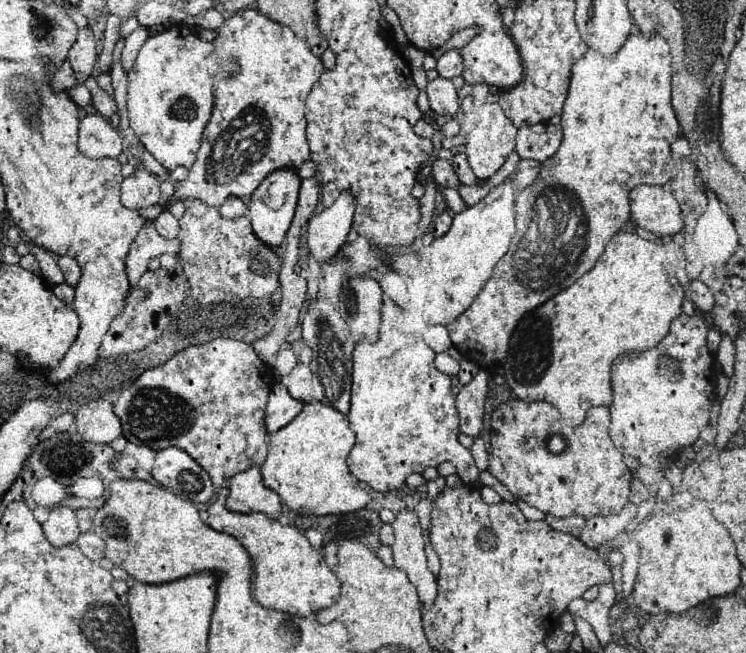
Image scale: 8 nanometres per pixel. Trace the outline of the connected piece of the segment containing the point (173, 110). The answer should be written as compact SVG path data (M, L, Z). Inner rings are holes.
M181 29L153 33L141 47L131 73L123 69L121 50L115 49L109 72L113 90L127 90L129 85L126 95L129 95L127 107L131 127L145 149L167 171L173 171L175 167L189 169L195 163L201 135L215 103L213 83L217 65L215 45L195 37L193 33L183 33Z

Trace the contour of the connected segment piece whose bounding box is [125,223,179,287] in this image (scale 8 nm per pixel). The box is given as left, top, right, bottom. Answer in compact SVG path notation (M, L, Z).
M153 223L145 225L143 231L139 233L139 237L133 241L131 251L127 255L127 277L129 277L129 285L135 287L139 277L149 269L149 261L153 257L159 257L163 253L175 253L177 251L177 243L169 243L169 241L157 241L157 229Z

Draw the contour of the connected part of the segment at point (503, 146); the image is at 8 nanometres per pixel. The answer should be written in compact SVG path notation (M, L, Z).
M483 103L483 105L473 107L469 113L461 117L459 125L461 125L461 133L467 135L465 153L469 157L469 165L473 173L477 175L477 179L483 181L505 163L509 153L513 153L515 139L517 139L517 127L507 119L507 115L497 103Z

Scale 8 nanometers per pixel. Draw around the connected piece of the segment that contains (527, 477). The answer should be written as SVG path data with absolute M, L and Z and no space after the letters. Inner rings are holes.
M513 397L493 413L493 421L499 423L491 423L491 459L487 471L495 475L501 483L505 483L517 499L537 507L541 513L549 513L555 517L581 515L585 519L593 515L617 513L629 501L629 483L633 473L623 461L623 449L619 441L613 441L609 437L611 411L607 405L591 407L587 419L579 427L565 427L559 421L559 413L555 411L555 407L547 401L523 401L519 397ZM555 433L563 435L567 441L567 449L557 455L547 451L547 441Z

